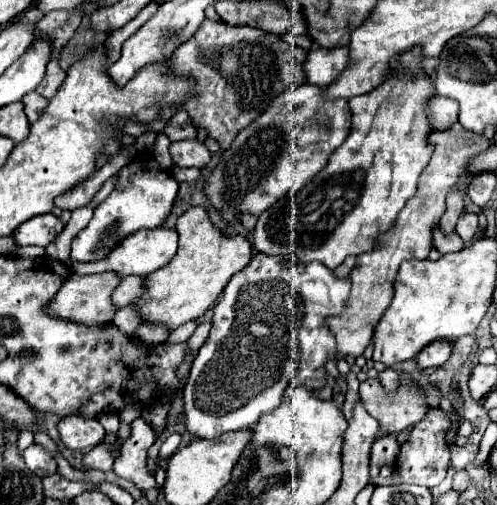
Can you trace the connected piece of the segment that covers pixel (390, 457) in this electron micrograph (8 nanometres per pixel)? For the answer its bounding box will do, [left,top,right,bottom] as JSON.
[371,433,399,471]

